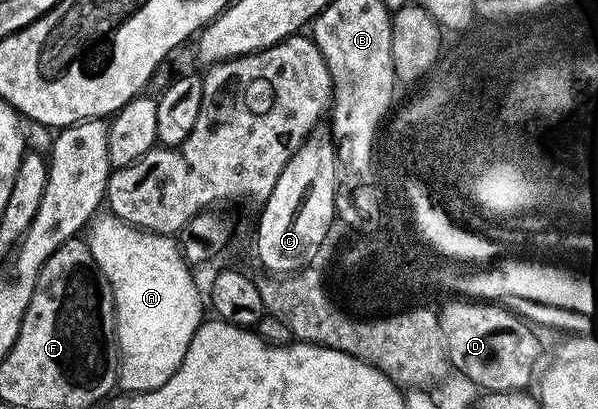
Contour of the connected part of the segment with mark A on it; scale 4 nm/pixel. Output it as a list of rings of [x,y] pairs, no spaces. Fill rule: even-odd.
[[[100,214],[87,225],[86,243],[98,270],[108,279],[116,311],[116,350],[120,354],[119,387],[125,393],[158,390],[182,366],[186,350],[205,319],[206,300],[192,277],[193,269],[172,236],[160,232],[145,232],[111,214]]]

